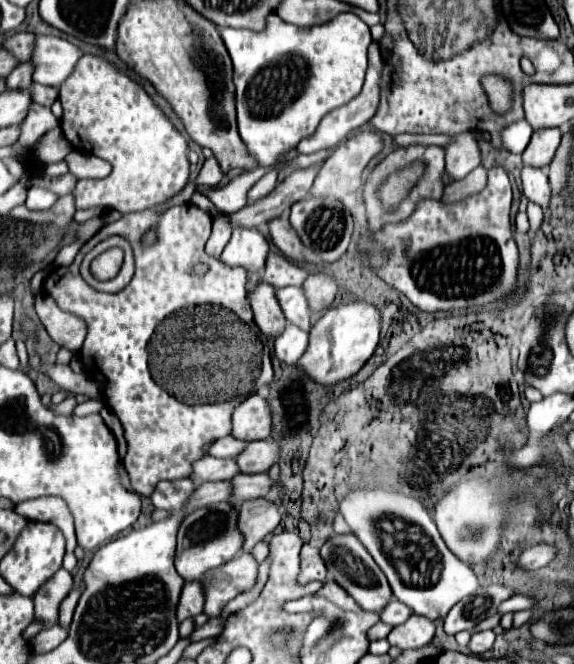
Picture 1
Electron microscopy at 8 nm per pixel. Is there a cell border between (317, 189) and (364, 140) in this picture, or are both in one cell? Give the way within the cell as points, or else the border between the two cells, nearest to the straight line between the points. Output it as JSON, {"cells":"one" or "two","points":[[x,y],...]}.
{"cells":"one","points":[[344,169]]}

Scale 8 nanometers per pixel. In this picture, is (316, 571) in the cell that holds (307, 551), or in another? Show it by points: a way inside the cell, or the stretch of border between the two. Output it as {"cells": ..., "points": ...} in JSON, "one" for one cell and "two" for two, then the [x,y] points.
{"cells":"one","points":[[313,563]]}

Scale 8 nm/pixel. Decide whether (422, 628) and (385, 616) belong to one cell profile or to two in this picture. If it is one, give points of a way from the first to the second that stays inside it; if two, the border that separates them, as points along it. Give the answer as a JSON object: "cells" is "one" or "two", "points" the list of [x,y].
{"cells":"two","points":[[393,628],[397,627],[398,625],[401,625],[402,623],[405,623],[413,612]]}

